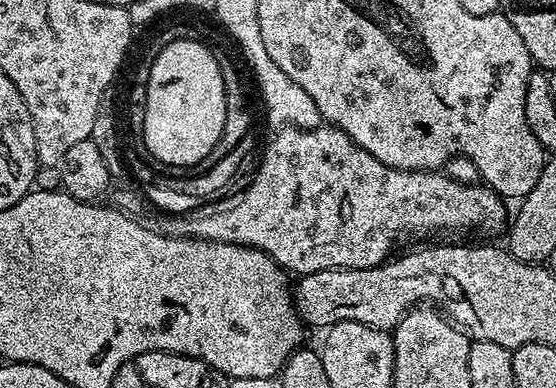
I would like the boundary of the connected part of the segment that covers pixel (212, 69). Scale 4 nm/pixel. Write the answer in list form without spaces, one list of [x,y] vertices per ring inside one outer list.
[[[196,39],[175,40],[167,48],[162,48],[159,55],[150,60],[151,72],[147,75],[147,100],[144,105],[144,125],[141,142],[156,159],[156,164],[164,163],[171,169],[194,168],[206,155],[223,132],[227,116],[227,90],[223,84],[223,67],[215,60],[215,55]]]

